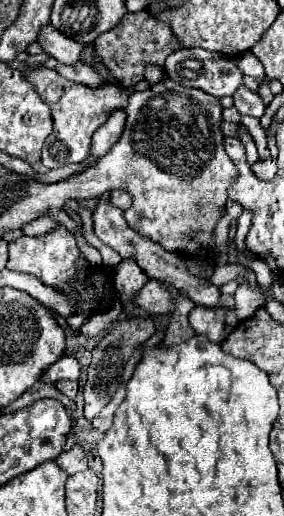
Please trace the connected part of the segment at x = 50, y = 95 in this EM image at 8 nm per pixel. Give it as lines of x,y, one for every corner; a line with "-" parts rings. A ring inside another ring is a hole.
38,69
38,71
24,71
26,77
36,85
38,95
44,99
44,103
52,109
52,119
54,119
54,131
46,139
42,147
42,163
48,169
58,169
68,163
80,163
88,157
90,145
92,145
92,135
94,131
106,123
106,119
116,111
124,109
128,105
130,89
124,87
114,87
112,83
106,83
104,87
92,91
80,83
68,81
62,75
58,75
54,69

